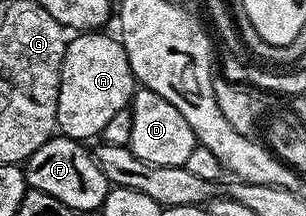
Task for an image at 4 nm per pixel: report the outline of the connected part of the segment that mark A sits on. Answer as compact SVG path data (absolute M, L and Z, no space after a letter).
M80 31L64 46L64 62L60 68L60 90L56 108L56 127L72 141L88 143L91 137L99 138L106 123L118 111L129 108L138 82L126 59L124 46L115 36L107 37L104 31Z

